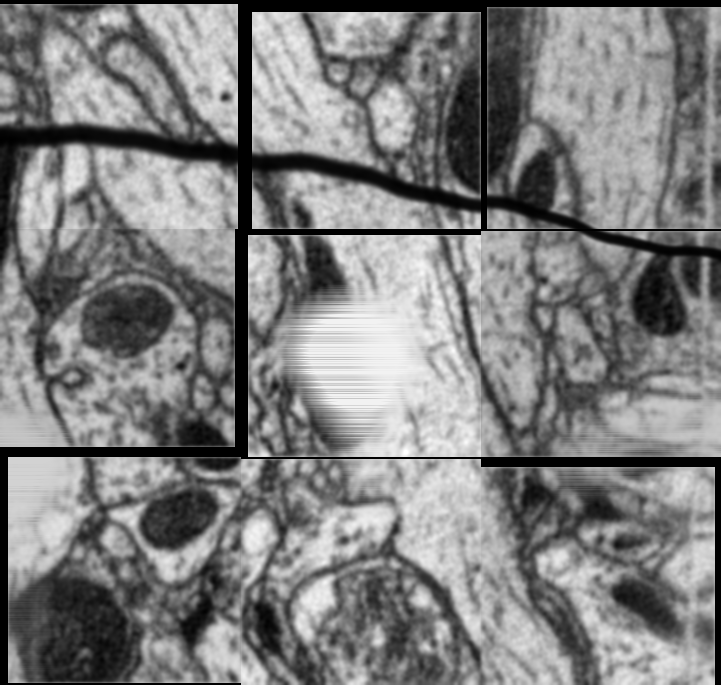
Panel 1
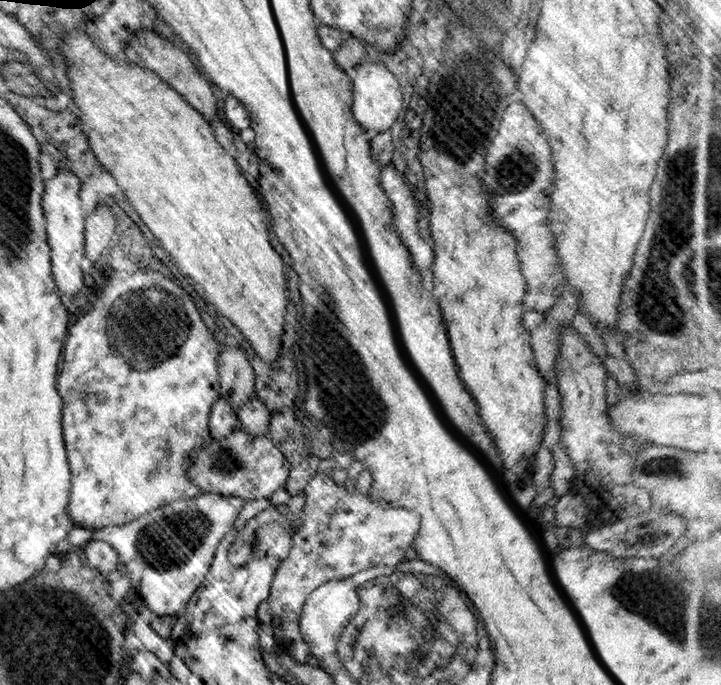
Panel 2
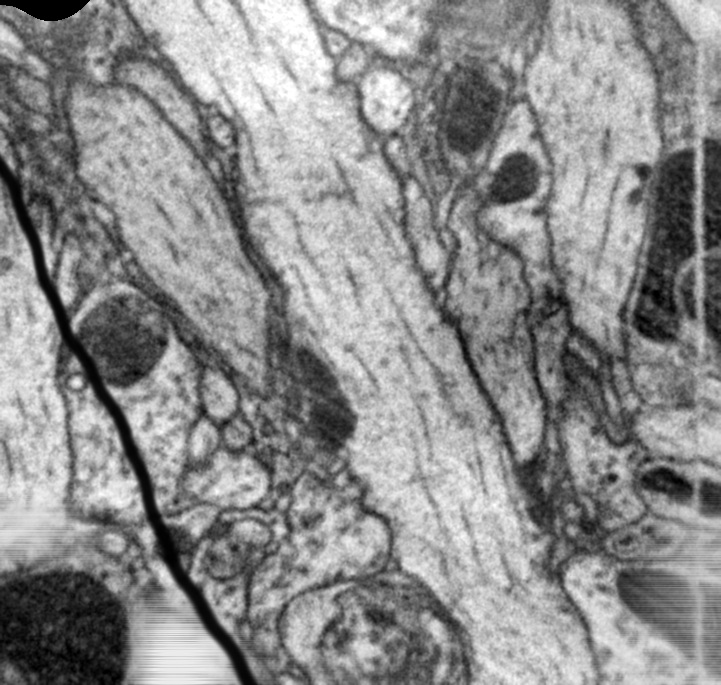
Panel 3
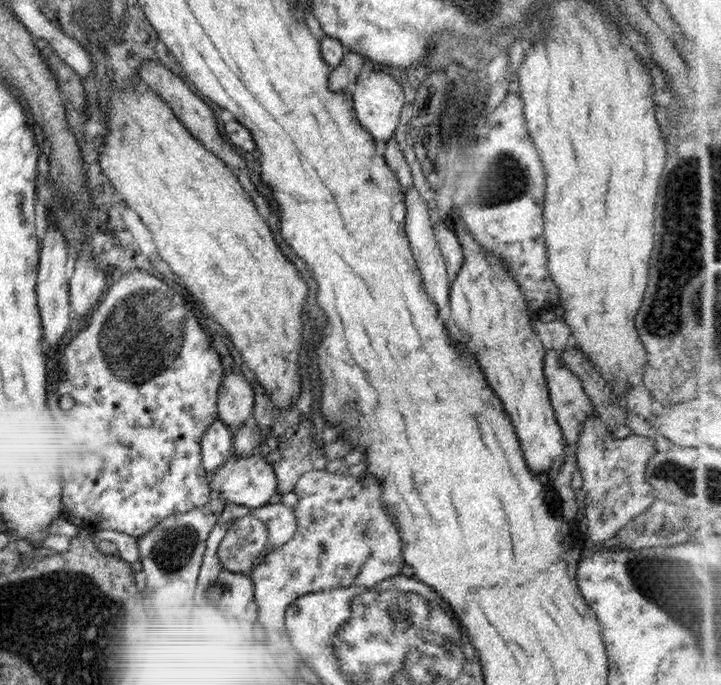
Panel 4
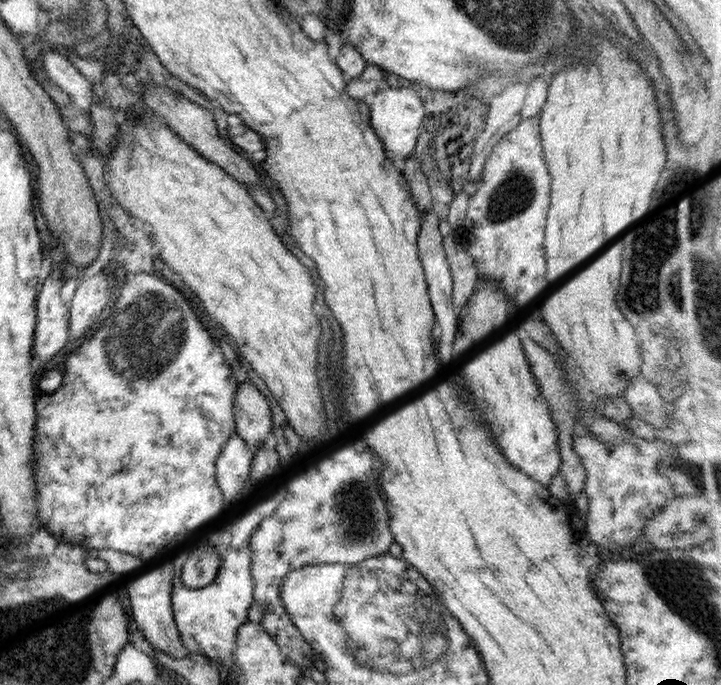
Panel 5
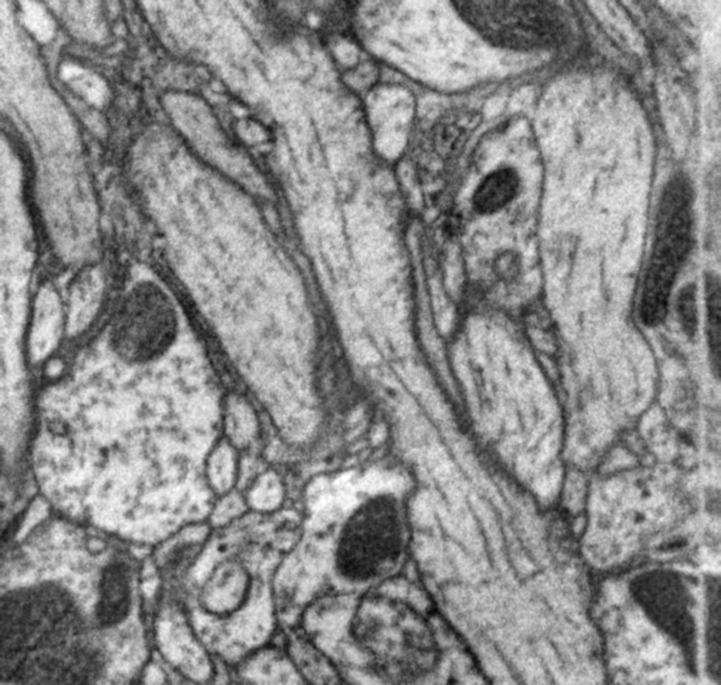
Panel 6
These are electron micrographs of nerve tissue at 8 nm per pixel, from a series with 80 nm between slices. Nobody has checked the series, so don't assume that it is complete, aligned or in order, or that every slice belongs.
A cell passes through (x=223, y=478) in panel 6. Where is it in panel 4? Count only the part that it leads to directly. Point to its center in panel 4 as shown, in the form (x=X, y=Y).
(x=217, y=444)

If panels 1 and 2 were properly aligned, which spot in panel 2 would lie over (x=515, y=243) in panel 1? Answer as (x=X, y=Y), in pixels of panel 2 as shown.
(x=501, y=245)

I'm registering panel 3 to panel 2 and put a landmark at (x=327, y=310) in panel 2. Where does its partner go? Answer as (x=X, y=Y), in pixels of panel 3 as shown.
(x=302, y=322)

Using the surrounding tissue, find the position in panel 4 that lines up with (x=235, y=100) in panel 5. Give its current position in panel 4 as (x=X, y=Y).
(x=234, y=96)

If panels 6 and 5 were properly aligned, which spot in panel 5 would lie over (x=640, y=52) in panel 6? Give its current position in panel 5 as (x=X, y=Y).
(x=652, y=61)

